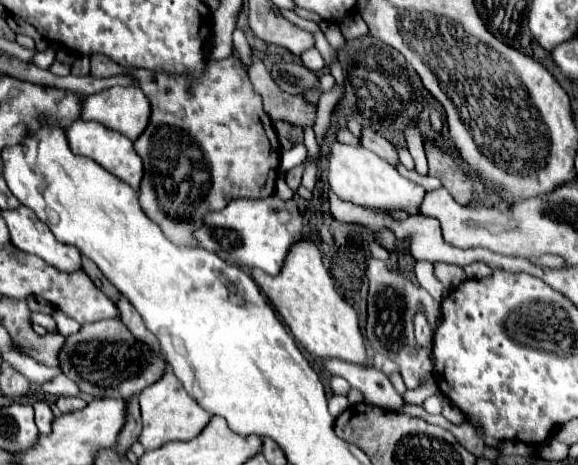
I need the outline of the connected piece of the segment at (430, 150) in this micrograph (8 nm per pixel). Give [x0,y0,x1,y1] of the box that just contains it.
[425,140,473,206]

